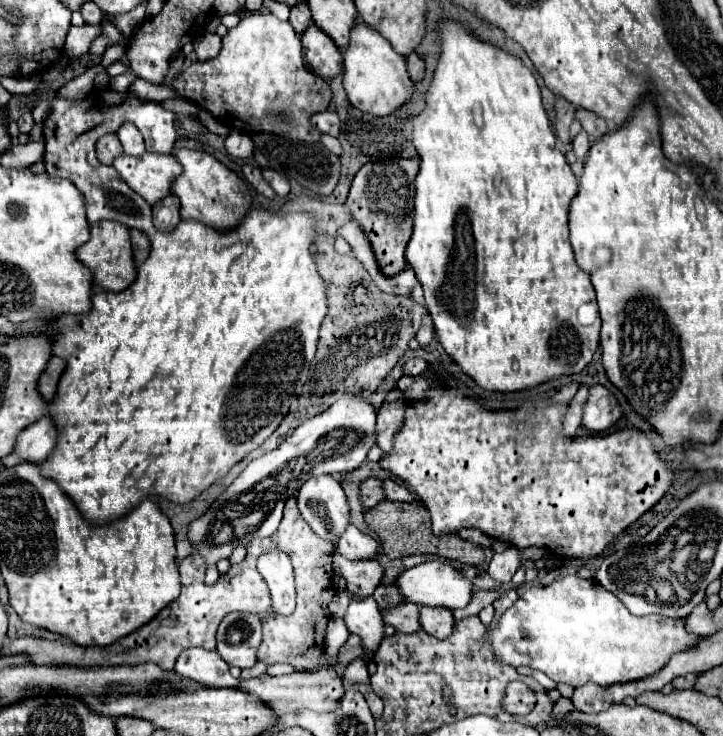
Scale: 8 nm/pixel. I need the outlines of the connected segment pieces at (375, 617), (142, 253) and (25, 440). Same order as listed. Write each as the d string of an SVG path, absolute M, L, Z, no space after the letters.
M373 597L365 601L350 598L349 611L345 615L345 625L351 633L359 635L361 645L365 647L365 661L371 661L377 645L381 645L385 637L385 623L381 621L381 613Z
M133 229L133 231L131 231L131 243L133 243L133 257L135 257L135 263L141 265L141 263L149 257L149 251L151 251L149 237L147 237L145 233L141 233L139 229Z
M41 417L37 423L29 425L17 435L13 451L19 455L21 461L41 463L55 447L55 439L57 439L55 425L51 423L49 417Z

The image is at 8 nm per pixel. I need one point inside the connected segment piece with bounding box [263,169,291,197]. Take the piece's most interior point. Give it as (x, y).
(280, 185)

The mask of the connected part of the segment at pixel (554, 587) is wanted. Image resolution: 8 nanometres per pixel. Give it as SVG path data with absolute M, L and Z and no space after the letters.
M577 575L557 577L545 587L527 589L527 593L523 593L515 601L515 605L501 615L495 629L487 627L487 635L493 643L495 657L501 663L539 669L555 683L569 683L573 687L585 683L609 687L617 683L645 679L653 673L659 673L669 663L669 657L673 653L681 653L681 649L689 649L689 645L697 645L697 641L701 641L699 635L685 631L683 619L673 619L665 615L631 615L629 609L625 609L625 605L621 605L621 601L613 593L597 585L595 579L581 579Z

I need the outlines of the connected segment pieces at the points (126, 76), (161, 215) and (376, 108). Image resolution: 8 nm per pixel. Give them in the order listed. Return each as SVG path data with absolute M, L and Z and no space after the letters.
M125 61L125 65L127 65L127 73L123 73L123 75L119 75L119 77L113 77L113 81L111 81L111 85L117 89L117 91L127 91L127 87L137 79L137 75L129 69L129 61Z
M169 195L165 199L161 199L155 207L153 207L153 223L159 231L173 231L173 227L177 227L177 223L181 221L179 215L179 201L175 195Z
M357 23L353 27L351 41L343 57L345 57L343 87L355 109L361 109L377 117L387 117L389 113L395 113L401 105L405 105L413 97L415 85L409 79L405 57L395 53L389 41L385 41L385 37L381 37L367 25Z

